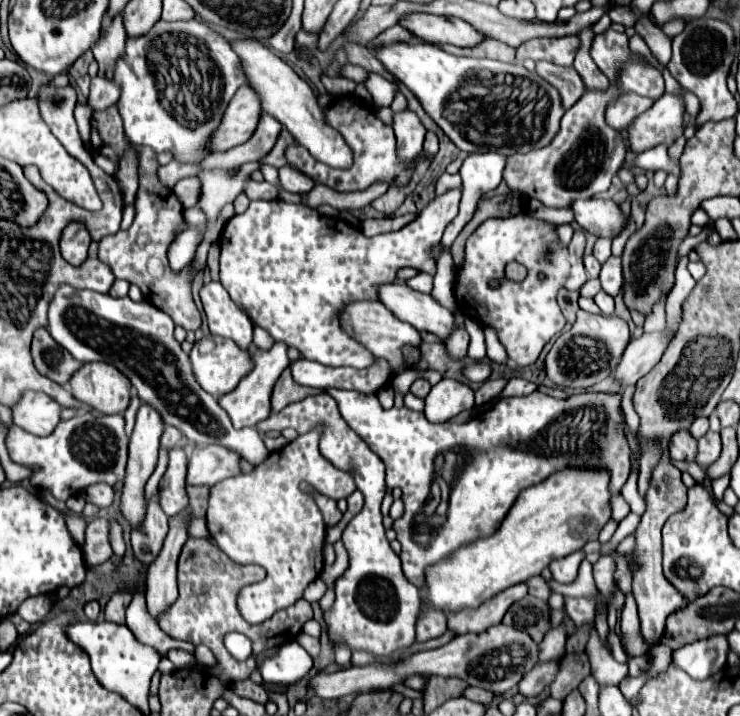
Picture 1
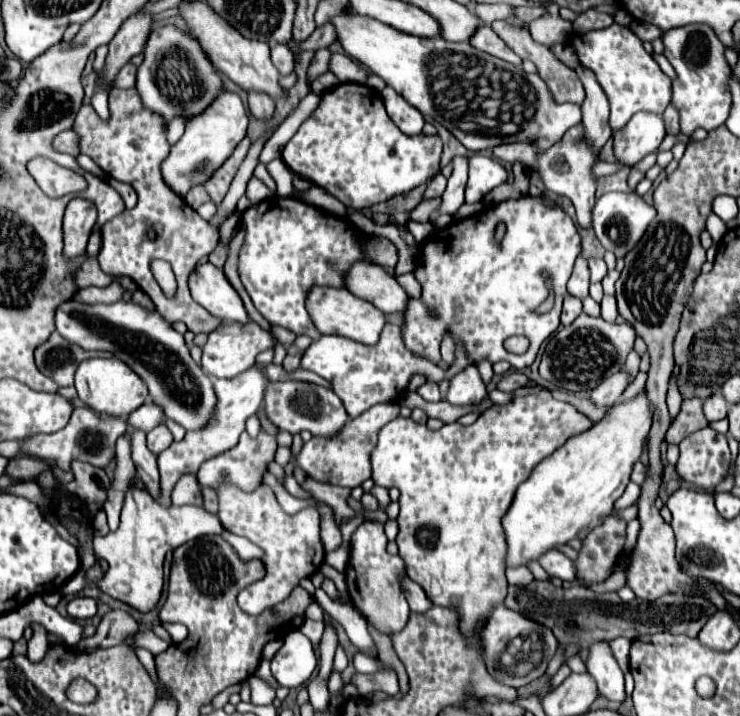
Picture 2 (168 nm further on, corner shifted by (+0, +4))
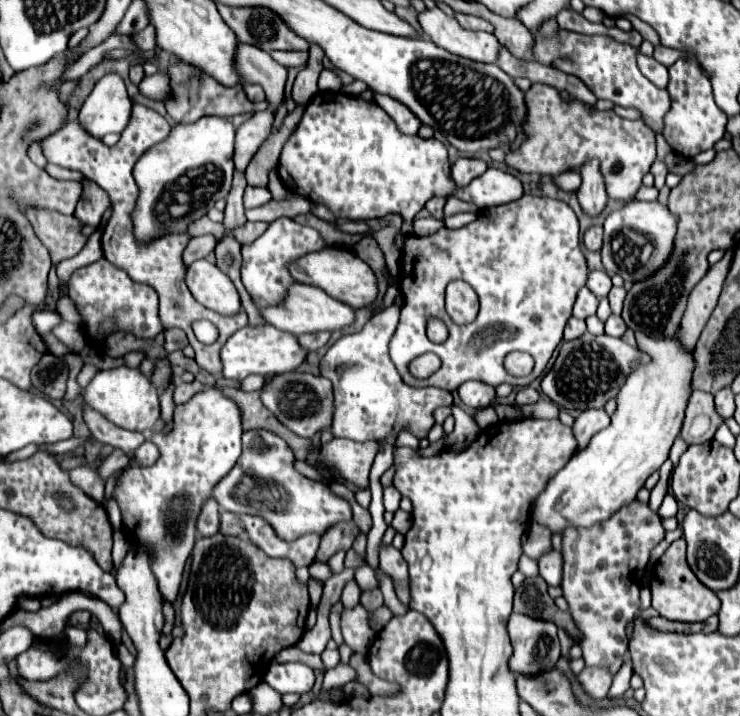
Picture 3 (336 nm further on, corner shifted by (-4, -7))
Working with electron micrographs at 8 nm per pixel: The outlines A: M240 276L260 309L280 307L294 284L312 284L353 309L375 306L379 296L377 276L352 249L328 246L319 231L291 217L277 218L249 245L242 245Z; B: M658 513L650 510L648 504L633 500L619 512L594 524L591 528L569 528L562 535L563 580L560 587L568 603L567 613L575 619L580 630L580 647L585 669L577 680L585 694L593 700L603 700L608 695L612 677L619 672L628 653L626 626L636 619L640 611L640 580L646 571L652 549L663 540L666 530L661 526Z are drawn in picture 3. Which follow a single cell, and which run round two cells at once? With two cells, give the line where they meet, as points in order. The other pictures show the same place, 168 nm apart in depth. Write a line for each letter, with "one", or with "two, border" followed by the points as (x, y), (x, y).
A: two, border (327, 245), (321, 250), (303, 255), (289, 268), (292, 276), (298, 282)
B: two, border (586, 667), (602, 667), (612, 676)

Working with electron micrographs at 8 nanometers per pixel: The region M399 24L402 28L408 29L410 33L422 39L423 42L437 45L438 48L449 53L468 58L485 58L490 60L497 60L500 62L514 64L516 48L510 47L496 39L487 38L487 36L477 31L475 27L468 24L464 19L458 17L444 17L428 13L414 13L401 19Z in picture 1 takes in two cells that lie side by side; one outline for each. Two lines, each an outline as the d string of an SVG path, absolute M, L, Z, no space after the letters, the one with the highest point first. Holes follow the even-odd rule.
M414 13L401 19L399 24L423 42L432 43L432 45L453 44L457 47L469 48L480 45L480 42L487 39L487 36L458 17Z
M487 38L486 41L480 42L480 45L469 48L461 48L453 44L438 44L437 46L450 55L468 58L485 58L508 64L515 63L516 48L510 47L496 39Z

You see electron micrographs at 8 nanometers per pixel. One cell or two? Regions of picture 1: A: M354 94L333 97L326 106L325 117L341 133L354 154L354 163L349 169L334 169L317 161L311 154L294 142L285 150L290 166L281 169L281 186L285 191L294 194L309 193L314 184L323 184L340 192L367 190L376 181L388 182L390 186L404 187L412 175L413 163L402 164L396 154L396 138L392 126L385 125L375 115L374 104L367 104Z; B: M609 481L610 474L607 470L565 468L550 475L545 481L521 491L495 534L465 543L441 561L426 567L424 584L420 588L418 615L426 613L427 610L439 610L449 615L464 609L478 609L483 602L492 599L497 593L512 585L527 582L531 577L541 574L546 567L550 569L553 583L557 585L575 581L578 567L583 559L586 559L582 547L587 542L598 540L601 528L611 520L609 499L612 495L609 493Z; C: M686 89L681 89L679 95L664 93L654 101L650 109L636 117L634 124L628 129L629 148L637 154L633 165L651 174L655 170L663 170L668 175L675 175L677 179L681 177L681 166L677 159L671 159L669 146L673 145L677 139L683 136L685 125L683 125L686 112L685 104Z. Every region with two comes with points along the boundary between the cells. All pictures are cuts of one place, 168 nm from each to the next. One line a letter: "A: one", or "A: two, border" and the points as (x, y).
A: two, border (290, 166), (293, 165), (301, 170), (315, 182)
B: two, border (581, 550), (575, 550), (565, 556), (555, 558), (548, 566)
C: two, border (668, 146), (664, 142), (658, 142), (637, 154)

